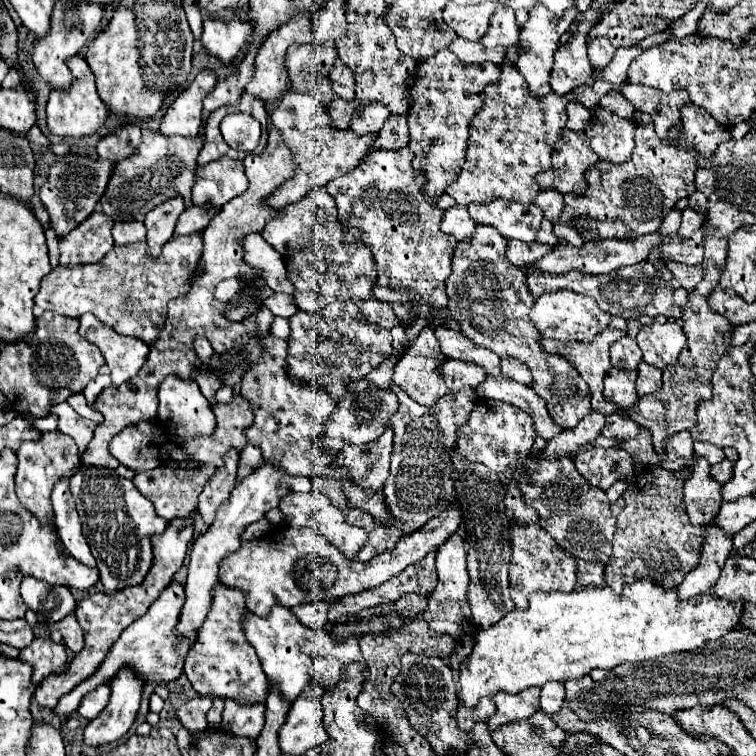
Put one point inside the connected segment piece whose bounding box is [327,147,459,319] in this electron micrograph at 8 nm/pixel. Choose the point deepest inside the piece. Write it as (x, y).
(384, 195)

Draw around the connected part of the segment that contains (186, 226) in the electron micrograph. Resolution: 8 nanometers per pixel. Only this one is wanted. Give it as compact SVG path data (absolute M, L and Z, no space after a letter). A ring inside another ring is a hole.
M189 207L181 213L177 227L175 227L175 235L191 235L191 233L201 233L211 217L215 215L215 209L205 209L205 207Z

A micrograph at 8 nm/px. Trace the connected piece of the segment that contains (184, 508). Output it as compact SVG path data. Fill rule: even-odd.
M169 461L155 469L137 473L133 483L145 497L149 497L155 503L157 515L171 521L177 517L189 517L197 509L197 497L213 473L215 473L213 465L205 465L197 461Z

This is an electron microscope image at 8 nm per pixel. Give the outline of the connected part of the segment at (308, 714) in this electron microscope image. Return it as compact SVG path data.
M313 683L301 693L301 699L291 705L287 721L279 729L279 747L285 755L305 755L311 747L328 739L323 729L321 697L321 685Z

